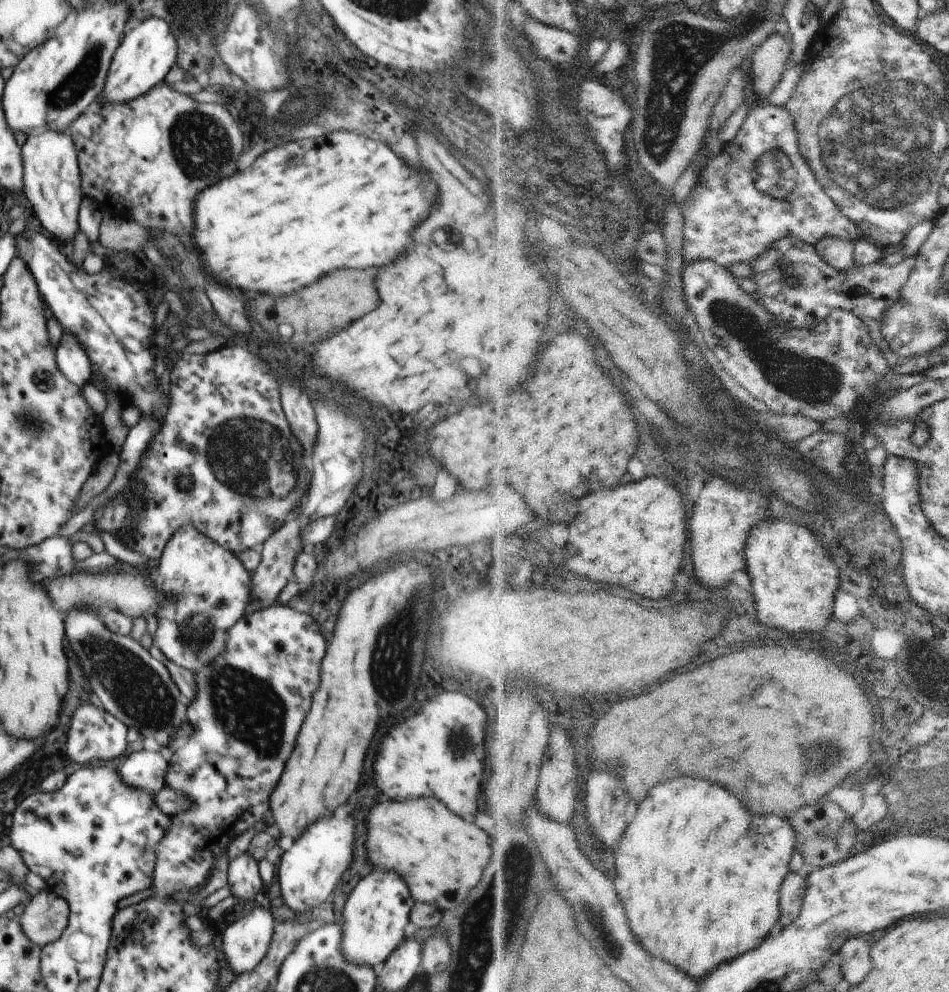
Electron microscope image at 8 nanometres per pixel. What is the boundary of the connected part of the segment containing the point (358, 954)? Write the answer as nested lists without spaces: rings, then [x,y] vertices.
[[[375,868],[358,882],[346,902],[341,938],[343,957],[349,963],[372,968],[384,964],[405,939],[404,928],[415,903],[403,878],[392,871]]]

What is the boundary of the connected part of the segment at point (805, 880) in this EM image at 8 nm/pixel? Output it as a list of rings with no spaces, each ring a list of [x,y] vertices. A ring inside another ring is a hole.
[[[806,870],[797,873],[790,872],[781,890],[781,923],[788,928],[792,926],[803,911],[809,891],[809,876]]]

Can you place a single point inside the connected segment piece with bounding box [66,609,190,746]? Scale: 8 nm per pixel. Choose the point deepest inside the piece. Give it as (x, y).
(137, 689)

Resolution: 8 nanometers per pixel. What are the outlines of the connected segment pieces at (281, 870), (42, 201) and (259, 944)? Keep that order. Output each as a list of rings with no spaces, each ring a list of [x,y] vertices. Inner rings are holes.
[[[344,816],[338,818],[322,818],[318,824],[312,824],[300,838],[294,840],[292,846],[282,855],[278,866],[278,895],[294,912],[308,912],[320,906],[332,890],[336,888],[340,876],[352,862],[354,846],[354,818]]]
[[[35,131],[33,135],[28,135],[26,142],[21,147],[21,155],[23,158],[23,200],[26,202],[26,205],[29,208],[29,212],[32,214],[33,217],[40,220],[40,224],[42,228],[46,228],[48,232],[50,232],[50,236],[52,238],[58,240],[60,244],[64,244],[74,240],[77,234],[79,233],[79,208],[81,207],[81,202],[84,197],[82,185],[81,185],[81,172],[79,169],[79,164],[77,161],[77,154],[76,149],[74,146],[74,141],[72,138],[68,137],[65,133],[59,133],[58,131]]]
[[[252,906],[248,910],[236,913],[222,936],[222,950],[232,972],[240,974],[254,970],[258,963],[266,956],[276,920],[269,907]]]

